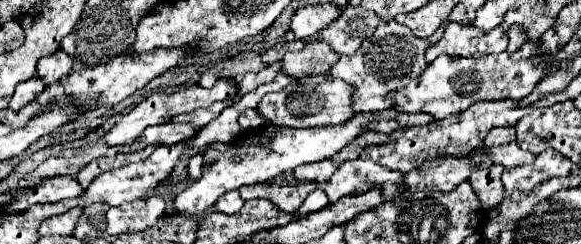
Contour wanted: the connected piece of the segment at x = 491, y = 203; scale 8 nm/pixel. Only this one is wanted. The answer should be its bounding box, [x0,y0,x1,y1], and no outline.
[470,165,504,209]

